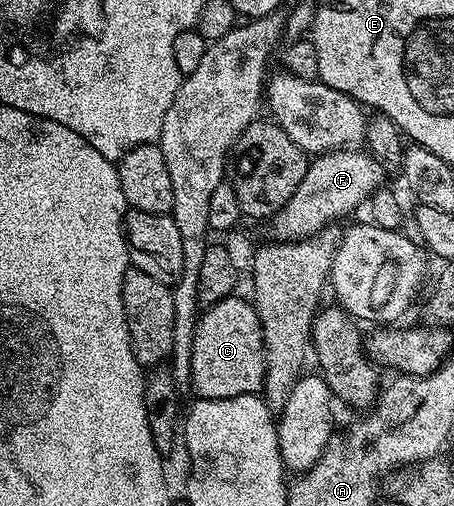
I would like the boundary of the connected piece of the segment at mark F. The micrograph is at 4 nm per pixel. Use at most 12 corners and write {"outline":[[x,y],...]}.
{"outline":[[369,150],[309,160],[268,220],[274,241],[308,239],[383,186]]}

